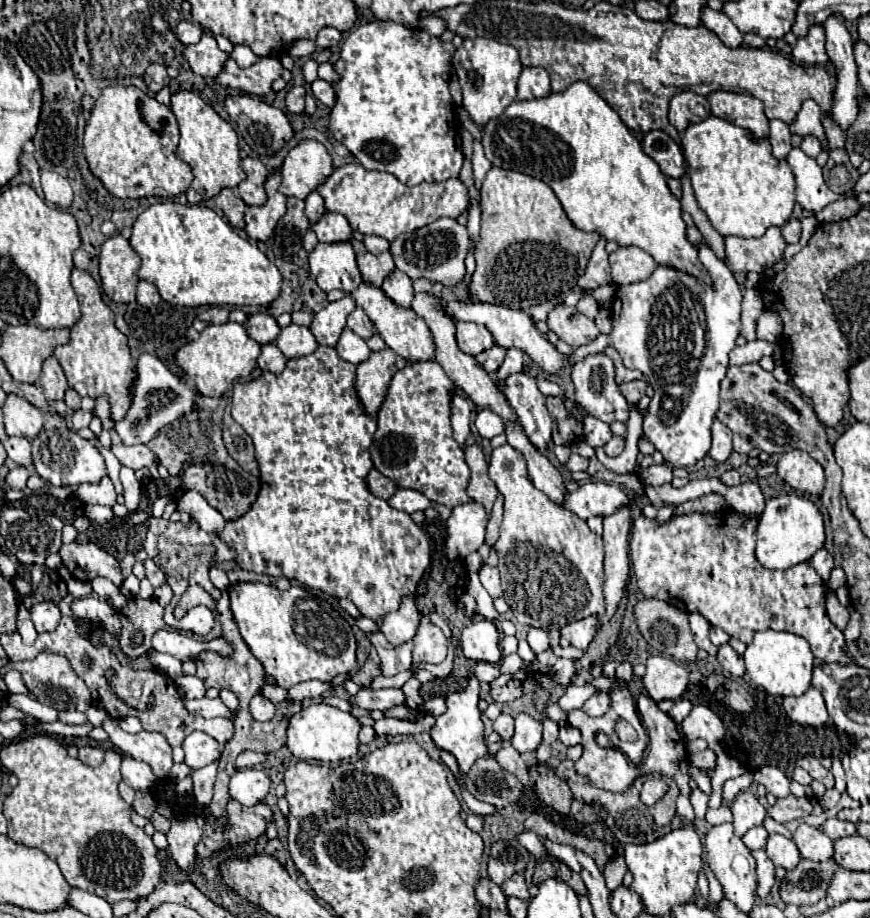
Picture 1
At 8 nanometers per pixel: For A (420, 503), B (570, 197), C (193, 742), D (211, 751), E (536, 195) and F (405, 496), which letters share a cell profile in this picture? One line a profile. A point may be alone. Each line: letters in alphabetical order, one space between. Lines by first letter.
A F
B
C D
E

